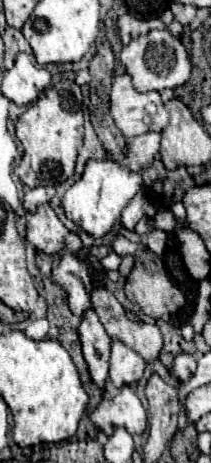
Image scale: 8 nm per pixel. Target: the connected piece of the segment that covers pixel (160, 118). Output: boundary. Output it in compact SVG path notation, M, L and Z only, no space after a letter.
M129 74L113 78L109 96L115 126L127 140L145 132L161 132L169 122L169 114L159 100L159 92L137 92Z

